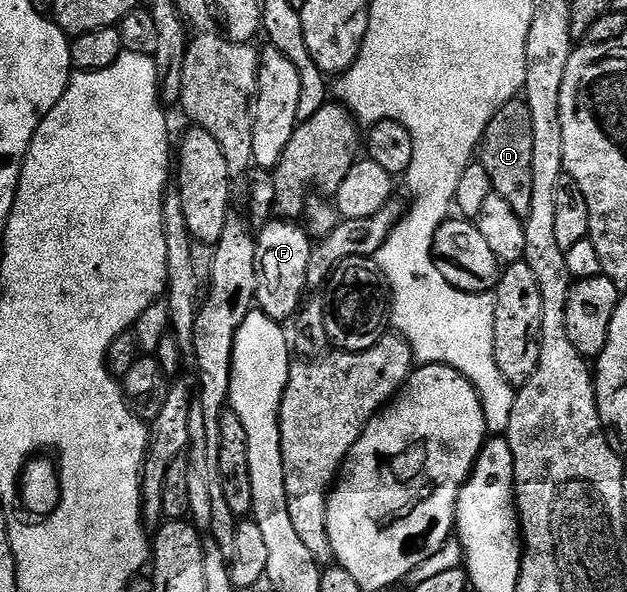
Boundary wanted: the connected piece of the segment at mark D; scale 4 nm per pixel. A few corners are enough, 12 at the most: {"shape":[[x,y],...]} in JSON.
{"shape":[[509,99],[488,121],[480,162],[493,194],[532,209],[532,113]]}

